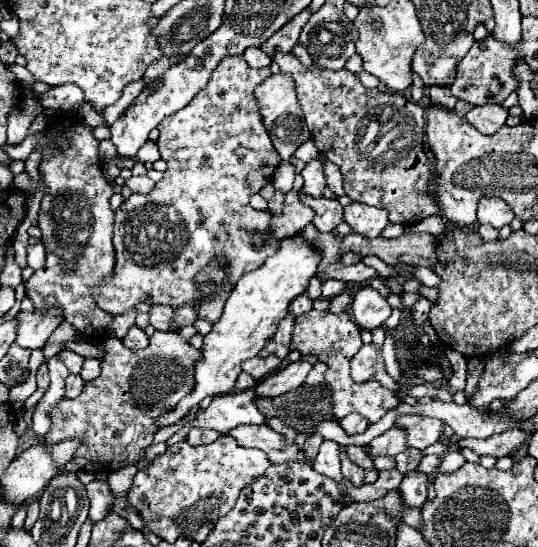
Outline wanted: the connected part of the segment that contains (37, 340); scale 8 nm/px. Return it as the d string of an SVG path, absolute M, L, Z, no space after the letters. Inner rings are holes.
M60 310L18 312L16 322L18 322L16 344L22 344L22 348L42 348L46 338L62 322L62 312Z

